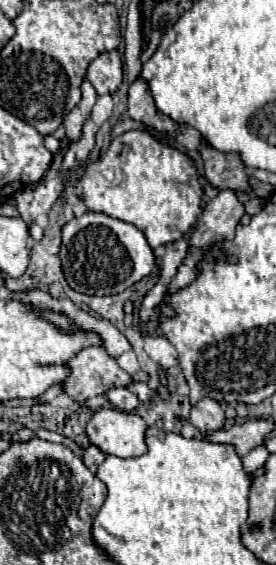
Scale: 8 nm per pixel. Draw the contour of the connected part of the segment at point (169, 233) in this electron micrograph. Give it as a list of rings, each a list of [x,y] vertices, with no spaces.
[[[141,129],[115,137],[109,151],[97,163],[87,167],[79,187],[87,209],[135,225],[145,233],[153,249],[179,241],[189,233],[203,211],[203,187],[199,183],[195,161]]]

